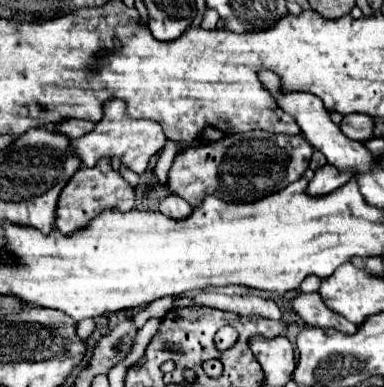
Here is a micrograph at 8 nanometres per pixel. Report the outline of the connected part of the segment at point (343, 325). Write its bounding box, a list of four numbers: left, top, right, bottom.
[289,289,355,333]

